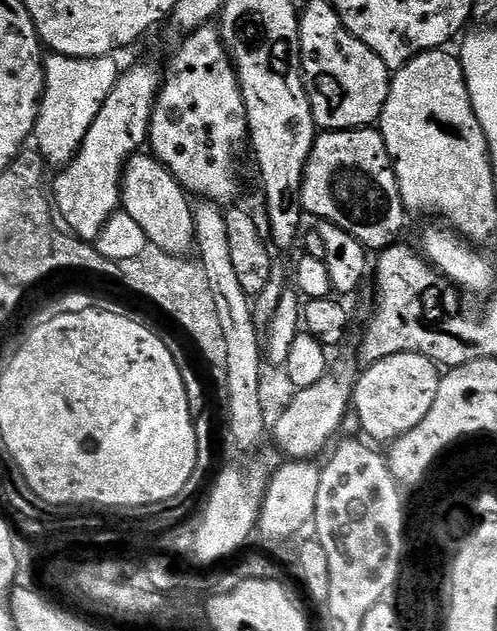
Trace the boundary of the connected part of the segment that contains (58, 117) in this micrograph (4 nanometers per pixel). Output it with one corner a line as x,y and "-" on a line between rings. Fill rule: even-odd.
49,53
44,59
45,92
38,108
37,122
32,137
35,149
41,153
49,167
63,168
70,164
78,152
88,126
104,106
112,87
118,81
120,67
114,56
92,59
72,59
70,56

